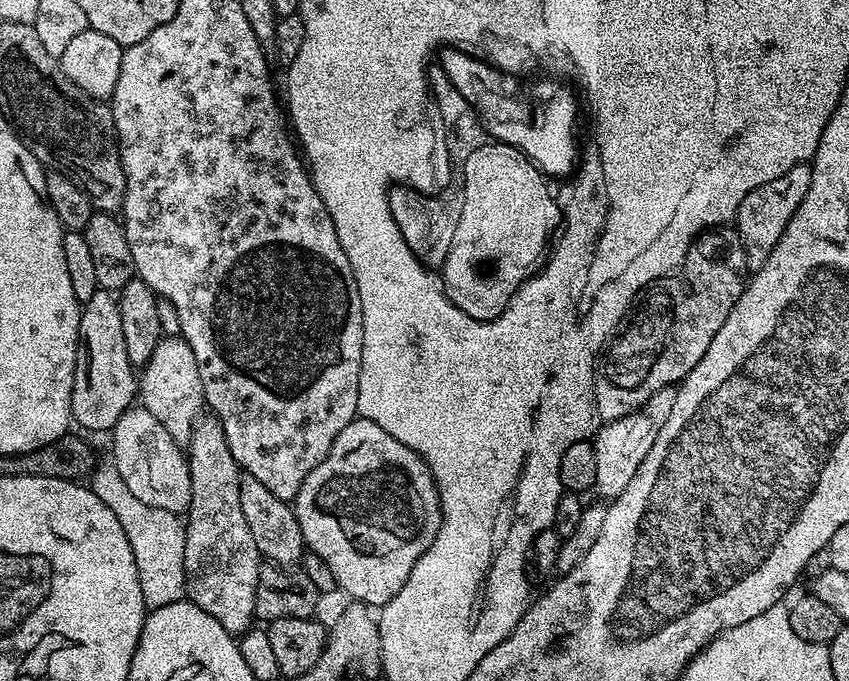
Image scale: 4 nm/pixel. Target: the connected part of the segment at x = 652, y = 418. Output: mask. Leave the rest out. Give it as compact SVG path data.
M675 387L658 390L658 394L651 396L638 410L627 412L617 420L607 421L595 433L594 459L598 466L595 495L605 496L605 498L600 498L611 502L618 494L622 494L622 490L626 490L626 486L630 486L630 478L638 474L638 466L642 466L642 458L646 458L646 454L650 454L650 446L654 446L654 438L658 438L658 430L662 430L666 418L670 418L670 410L674 407L675 397Z

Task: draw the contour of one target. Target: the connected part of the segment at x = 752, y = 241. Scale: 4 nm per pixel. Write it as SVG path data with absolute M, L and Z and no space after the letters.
M808 164L790 166L790 170L786 170L786 174L780 175L779 178L774 178L774 182L766 182L766 186L750 190L750 194L742 198L736 211L734 227L740 233L742 246L746 250L749 273L758 271L766 262L766 258L770 258L770 250L778 246L782 230L786 230L790 218L794 218L794 210L802 206L802 198L806 198L806 190L810 190L811 177L812 170Z

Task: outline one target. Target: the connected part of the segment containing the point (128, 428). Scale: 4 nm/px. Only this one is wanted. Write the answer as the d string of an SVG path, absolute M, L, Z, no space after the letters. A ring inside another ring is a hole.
M133 406L118 418L118 422L110 429L112 436L112 460L116 463L115 475L122 482L126 482L126 487L134 494L134 498L146 502L146 506L158 506L158 510L170 510L177 514L187 513L190 506L190 470L188 469L188 457L185 449L177 444L174 438L170 438L170 433L166 431L166 426L150 414L142 406Z

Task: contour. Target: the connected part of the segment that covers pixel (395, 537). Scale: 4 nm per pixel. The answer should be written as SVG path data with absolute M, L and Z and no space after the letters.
M363 418L352 420L350 426L346 426L346 430L342 430L342 434L338 434L338 438L334 438L334 446L330 446L330 454L322 462L318 462L318 466L314 466L314 470L310 470L310 474L306 474L306 482L302 482L302 490L298 490L294 507L298 526L302 526L305 549L318 554L318 558L322 558L322 562L326 562L326 566L330 566L330 574L334 574L337 589L341 593L344 591L346 595L352 596L348 598L369 606L388 604L390 598L394 598L394 594L398 594L398 590L402 590L402 586L406 586L406 578L410 578L410 570L414 570L414 562L418 562L418 558L422 558L422 554L426 554L426 550L434 542L442 523L440 495L436 489L436 479L433 478L428 463L417 452L410 450L410 446L402 446L402 442L398 442L398 438L386 434L386 430L382 430L382 426Z

